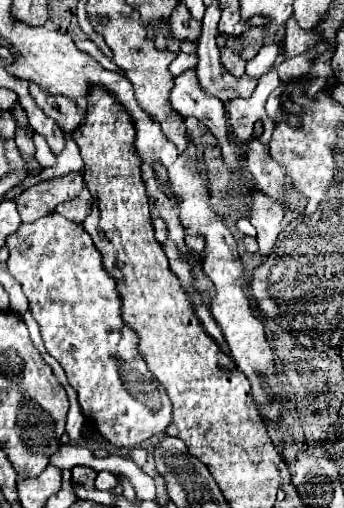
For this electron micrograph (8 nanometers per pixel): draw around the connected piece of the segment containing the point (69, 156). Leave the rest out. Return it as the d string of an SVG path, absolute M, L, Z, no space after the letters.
M68 139L62 155L56 157L56 165L48 167L46 171L42 171L42 173L35 177L27 176L21 183L16 185L16 187L27 189L28 187L54 177L64 177L64 175L68 175L68 173L72 173L72 171L82 171L82 167L84 167L84 161L82 161L82 157L80 157L80 149L78 149L78 145L76 145L74 139Z

